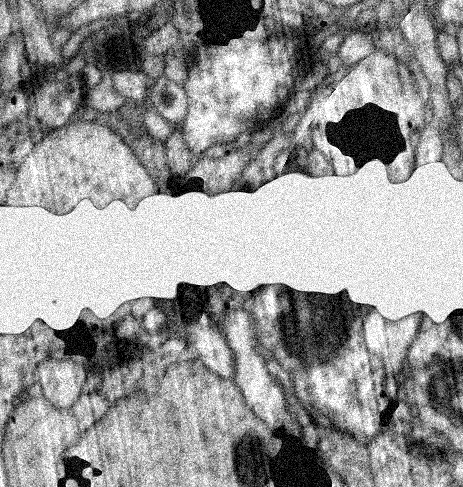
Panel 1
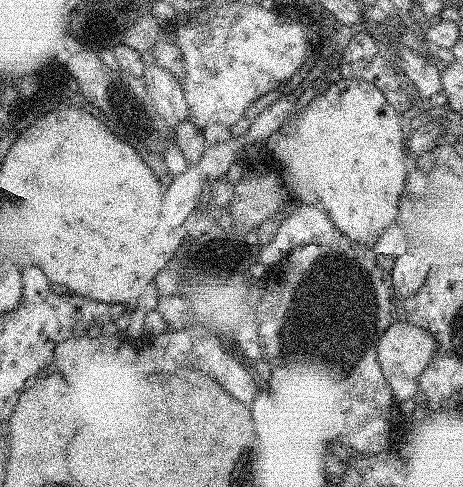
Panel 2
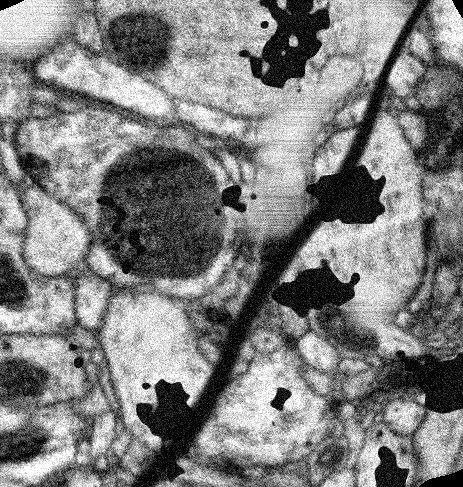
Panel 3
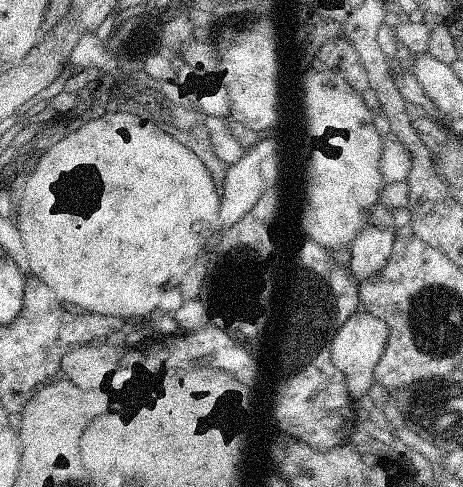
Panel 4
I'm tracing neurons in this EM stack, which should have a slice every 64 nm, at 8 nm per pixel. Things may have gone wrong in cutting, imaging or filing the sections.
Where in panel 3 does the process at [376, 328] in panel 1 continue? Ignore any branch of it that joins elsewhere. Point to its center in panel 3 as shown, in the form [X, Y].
[54, 243]

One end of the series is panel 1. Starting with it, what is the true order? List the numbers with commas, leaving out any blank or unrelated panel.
1, 4, 2, 3

